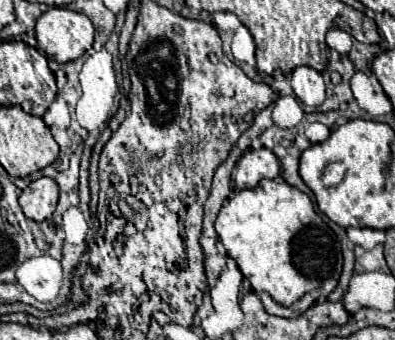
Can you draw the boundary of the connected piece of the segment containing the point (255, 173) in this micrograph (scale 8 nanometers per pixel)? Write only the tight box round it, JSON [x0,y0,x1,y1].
[233,147,281,189]

